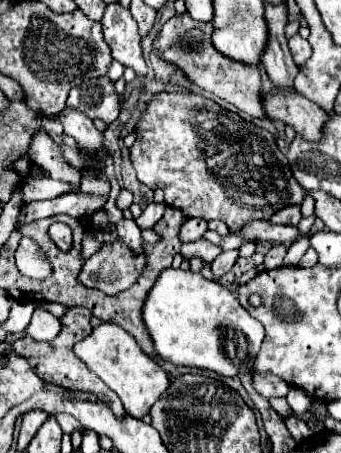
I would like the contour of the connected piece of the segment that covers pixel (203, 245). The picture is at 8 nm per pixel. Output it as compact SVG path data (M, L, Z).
M198 239L198 241L192 241L192 243L182 243L180 255L186 257L186 259L200 257L204 263L212 263L220 255L220 249L206 239Z

